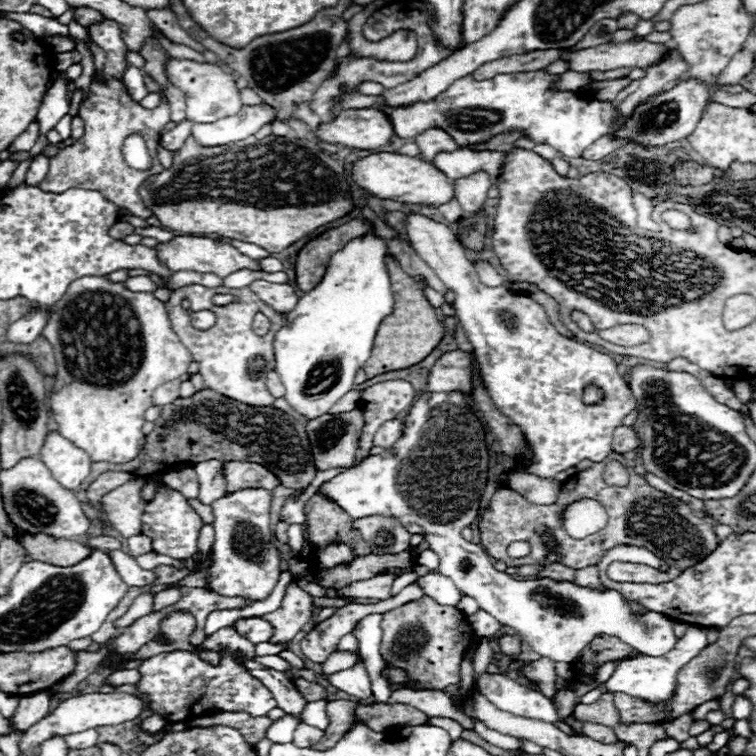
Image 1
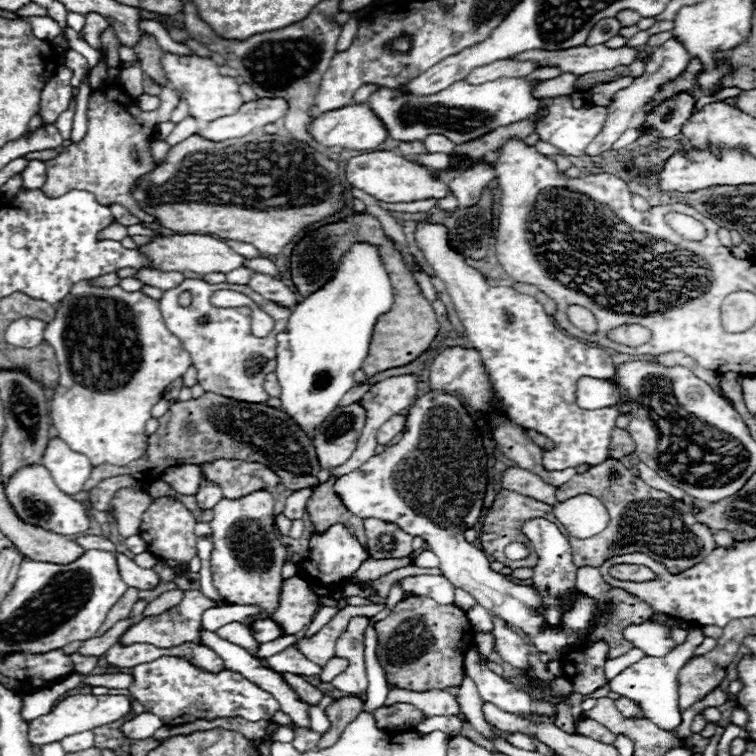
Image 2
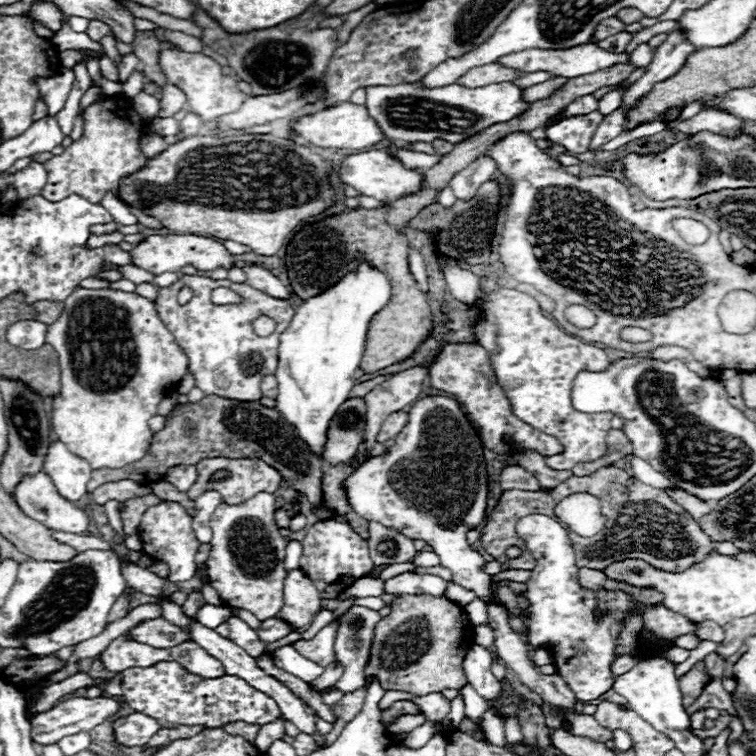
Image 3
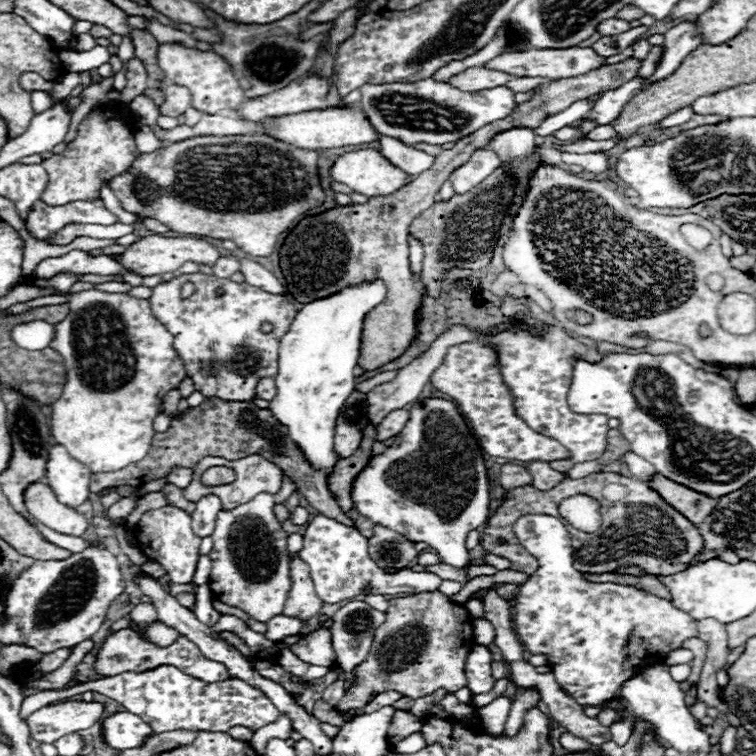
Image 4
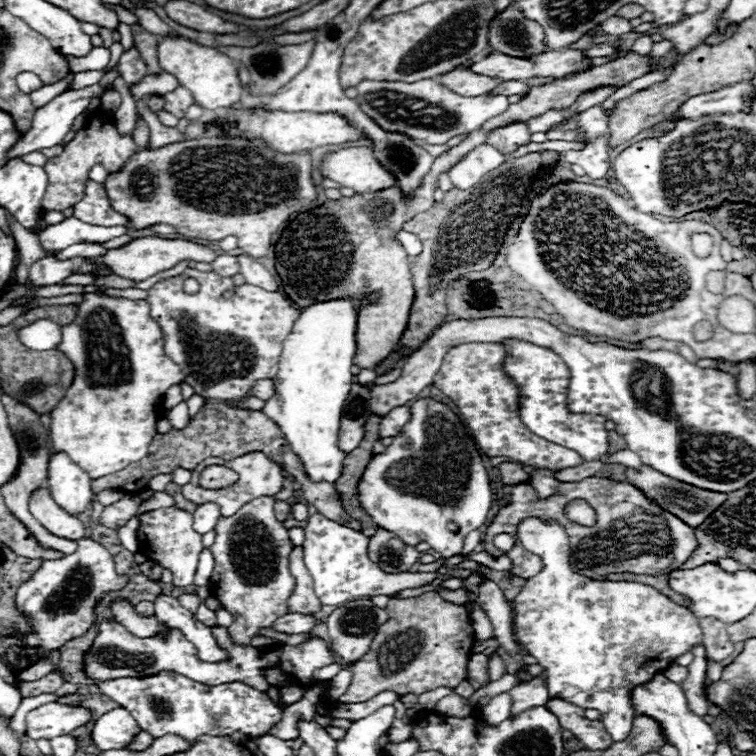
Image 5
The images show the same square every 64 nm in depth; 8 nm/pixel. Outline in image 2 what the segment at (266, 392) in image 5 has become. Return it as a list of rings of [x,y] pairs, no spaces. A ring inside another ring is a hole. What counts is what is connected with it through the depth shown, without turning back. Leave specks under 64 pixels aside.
[[[274,372],[268,374],[268,378],[264,380],[264,390],[268,390],[270,398],[278,398],[280,396],[280,382],[278,382],[278,376]]]

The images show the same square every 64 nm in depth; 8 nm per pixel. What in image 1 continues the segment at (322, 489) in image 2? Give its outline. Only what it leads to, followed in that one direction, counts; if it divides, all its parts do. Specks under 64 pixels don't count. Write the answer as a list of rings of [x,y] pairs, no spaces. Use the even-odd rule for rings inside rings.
[[[320,494],[312,496],[304,506],[304,514],[308,524],[308,538],[316,548],[322,548],[338,538],[340,542],[352,546],[358,556],[368,554],[368,544],[364,544],[360,534],[352,530],[354,520],[344,510],[340,510],[340,506],[328,502],[328,498]]]

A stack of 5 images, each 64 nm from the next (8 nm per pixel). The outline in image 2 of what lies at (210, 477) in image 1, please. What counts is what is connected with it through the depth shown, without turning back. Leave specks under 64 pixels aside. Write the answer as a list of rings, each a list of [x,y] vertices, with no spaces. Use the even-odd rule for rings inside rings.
[[[202,476],[202,482],[200,482],[200,490],[196,494],[196,500],[198,500],[198,506],[200,508],[214,508],[216,502],[220,502],[222,496],[222,488],[214,482],[208,482],[204,476]]]

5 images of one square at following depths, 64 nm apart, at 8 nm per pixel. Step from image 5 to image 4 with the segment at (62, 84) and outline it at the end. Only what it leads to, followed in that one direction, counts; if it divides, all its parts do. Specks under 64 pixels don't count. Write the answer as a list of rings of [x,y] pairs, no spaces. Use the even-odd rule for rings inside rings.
[[[33,91],[32,106],[35,114],[45,111],[51,106],[50,95],[42,91]]]

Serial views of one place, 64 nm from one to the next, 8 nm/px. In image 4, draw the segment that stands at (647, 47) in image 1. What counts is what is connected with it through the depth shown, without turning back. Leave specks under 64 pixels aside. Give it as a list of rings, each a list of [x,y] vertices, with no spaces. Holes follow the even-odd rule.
[[[574,46],[570,50],[528,48],[524,52],[508,52],[508,54],[502,54],[500,58],[494,58],[492,62],[488,62],[486,68],[502,70],[502,72],[512,74],[512,76],[544,76],[544,78],[550,78],[550,80],[560,80],[560,78],[572,78],[572,76],[586,74],[590,70],[596,70],[596,68],[604,66],[604,64],[606,64],[606,58],[596,54],[592,48]]]

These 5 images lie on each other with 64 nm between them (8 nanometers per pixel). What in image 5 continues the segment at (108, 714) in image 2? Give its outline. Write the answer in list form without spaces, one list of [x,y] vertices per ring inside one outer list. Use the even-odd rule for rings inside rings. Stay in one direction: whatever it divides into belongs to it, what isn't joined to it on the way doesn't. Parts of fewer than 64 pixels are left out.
[[[60,702],[44,704],[26,716],[26,736],[32,740],[52,740],[86,726],[92,720],[92,710],[84,706],[68,706]]]

